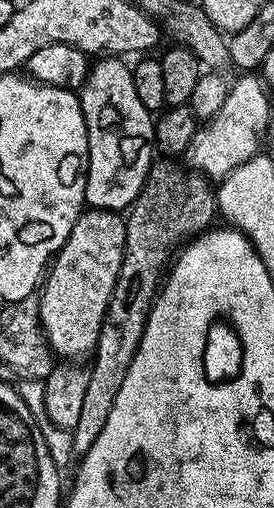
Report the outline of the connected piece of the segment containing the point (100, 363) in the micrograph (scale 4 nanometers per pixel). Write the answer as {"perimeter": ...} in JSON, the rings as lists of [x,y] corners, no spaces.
{"perimeter":[[[170,158],[160,160],[160,163],[159,160],[152,162],[141,193],[125,215],[127,228],[121,273],[117,273],[117,285],[113,285],[113,297],[109,297],[109,309],[90,360],[89,385],[85,389],[83,407],[77,425],[70,431],[75,455],[79,457],[90,449],[97,437],[101,437],[101,429],[105,429],[105,421],[109,421],[109,413],[113,413],[113,401],[117,401],[117,393],[121,393],[129,365],[133,365],[133,357],[145,333],[147,315],[163,286],[173,256],[181,245],[202,235],[217,219],[216,188],[212,180]]]}

